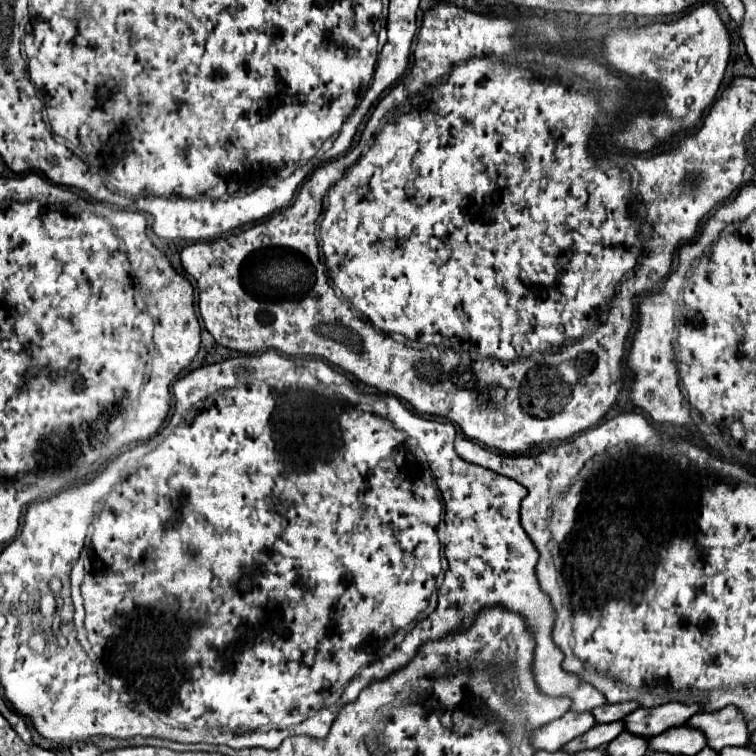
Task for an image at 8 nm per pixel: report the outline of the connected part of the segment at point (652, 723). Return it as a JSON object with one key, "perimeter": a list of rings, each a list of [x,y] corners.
{"perimeter":[[[664,703],[658,707],[640,707],[640,709],[632,711],[624,719],[624,723],[626,723],[626,729],[634,735],[654,737],[670,727],[686,725],[688,719],[700,711],[702,711],[702,707],[696,703],[692,703],[692,705]]]}

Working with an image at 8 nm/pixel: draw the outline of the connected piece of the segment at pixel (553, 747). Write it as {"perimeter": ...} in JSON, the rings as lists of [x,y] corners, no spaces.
{"perimeter":[[[568,711],[560,719],[536,729],[532,733],[532,745],[544,751],[560,751],[568,741],[584,735],[594,725],[596,725],[596,719],[590,711],[584,711],[584,713]]]}

